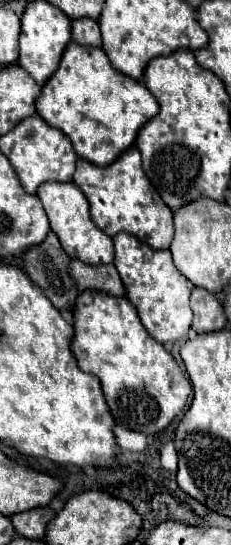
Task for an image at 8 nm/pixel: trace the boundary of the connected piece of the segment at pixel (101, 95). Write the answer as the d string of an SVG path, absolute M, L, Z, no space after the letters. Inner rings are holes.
M72 42L60 68L44 84L36 110L52 128L70 138L78 158L108 166L134 144L138 130L158 114L158 102L142 82L114 70L102 48L86 50Z

